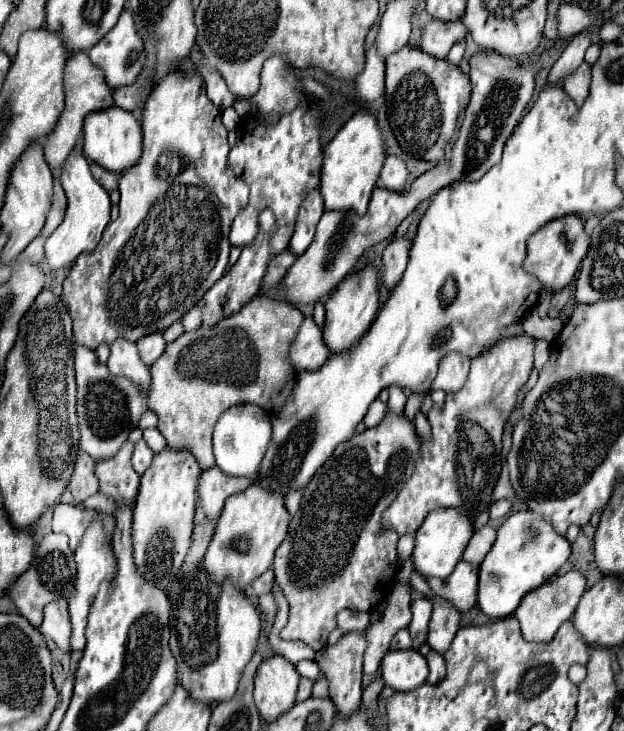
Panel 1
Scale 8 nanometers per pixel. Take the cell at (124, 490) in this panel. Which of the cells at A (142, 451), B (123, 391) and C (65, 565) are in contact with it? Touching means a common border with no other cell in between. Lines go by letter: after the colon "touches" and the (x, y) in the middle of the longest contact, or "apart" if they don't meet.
A: touches (131, 463)
B: touches (112, 456)
C: apart

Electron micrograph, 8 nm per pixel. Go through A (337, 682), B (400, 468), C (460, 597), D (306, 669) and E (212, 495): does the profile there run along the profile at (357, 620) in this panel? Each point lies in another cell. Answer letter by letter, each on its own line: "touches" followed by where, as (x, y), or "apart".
A: touches (354, 631)
B: touches (350, 609)
C: apart
D: apart
E: apart

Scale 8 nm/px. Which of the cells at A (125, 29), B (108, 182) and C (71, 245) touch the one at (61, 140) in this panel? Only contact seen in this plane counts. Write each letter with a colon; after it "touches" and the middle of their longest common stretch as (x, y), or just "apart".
A: touches (100, 71)
B: apart
C: touches (67, 157)

